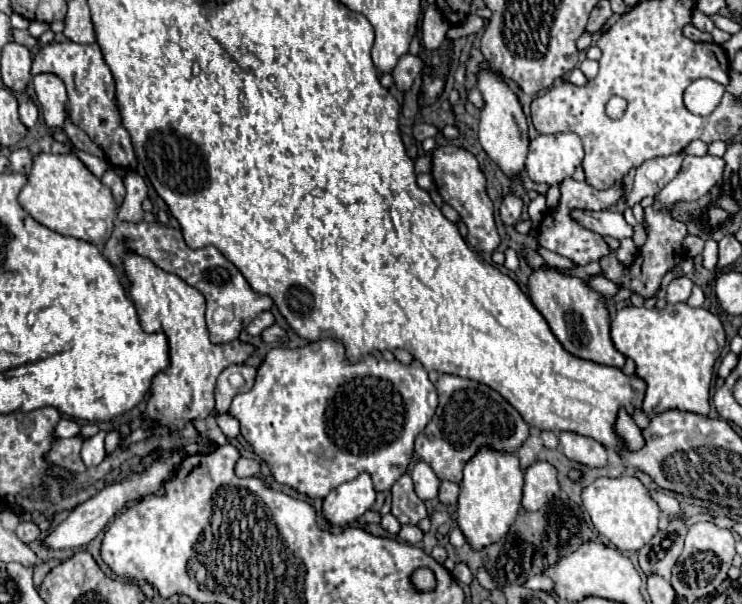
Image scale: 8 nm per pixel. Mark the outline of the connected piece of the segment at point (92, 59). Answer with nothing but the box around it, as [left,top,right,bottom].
[32,41,136,171]

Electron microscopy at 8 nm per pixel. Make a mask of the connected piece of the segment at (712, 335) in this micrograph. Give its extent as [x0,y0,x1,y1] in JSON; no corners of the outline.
[610,303,726,419]

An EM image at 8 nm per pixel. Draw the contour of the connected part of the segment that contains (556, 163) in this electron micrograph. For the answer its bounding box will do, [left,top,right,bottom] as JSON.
[526,133,582,185]

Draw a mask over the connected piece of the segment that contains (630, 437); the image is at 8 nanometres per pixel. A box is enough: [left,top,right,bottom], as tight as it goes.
[614,407,644,451]

